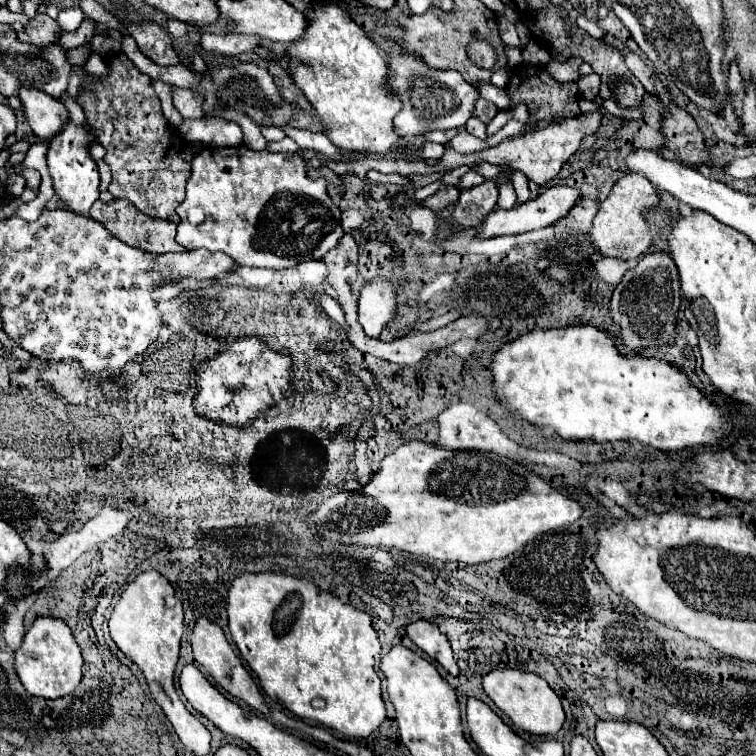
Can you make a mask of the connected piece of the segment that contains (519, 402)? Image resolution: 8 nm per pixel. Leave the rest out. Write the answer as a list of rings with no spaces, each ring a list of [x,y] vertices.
[[[571,325],[563,329],[535,329],[503,345],[493,357],[493,379],[497,397],[521,419],[537,427],[553,427],[563,439],[579,441],[639,441],[665,453],[679,453],[691,447],[715,445],[733,431],[729,411],[721,411],[709,401],[683,371],[665,359],[625,357],[615,347],[615,339],[593,325]]]

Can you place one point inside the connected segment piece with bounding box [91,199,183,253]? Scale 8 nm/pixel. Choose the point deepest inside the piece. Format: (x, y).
(131, 226)

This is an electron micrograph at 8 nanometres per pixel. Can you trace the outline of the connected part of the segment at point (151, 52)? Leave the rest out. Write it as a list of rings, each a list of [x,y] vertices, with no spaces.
[[[133,23],[127,25],[125,29],[137,41],[141,53],[149,57],[153,63],[179,63],[167,29],[155,23]]]

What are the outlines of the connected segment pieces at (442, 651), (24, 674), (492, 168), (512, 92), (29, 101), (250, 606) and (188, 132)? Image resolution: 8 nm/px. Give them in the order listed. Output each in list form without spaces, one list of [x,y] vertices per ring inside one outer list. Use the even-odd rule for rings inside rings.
[[[415,621],[407,625],[407,635],[419,649],[423,649],[429,657],[433,657],[447,673],[451,673],[453,677],[459,675],[459,667],[455,663],[451,645],[447,637],[437,629],[437,625],[429,621]]]
[[[39,617],[25,633],[23,645],[15,651],[15,669],[21,683],[31,695],[43,699],[59,699],[73,693],[73,689],[81,683],[81,667],[81,649],[73,639],[71,629],[65,621],[53,617]]]
[[[480,162],[474,165],[471,170],[483,175],[485,178],[492,178],[496,177],[500,173],[500,166],[498,165],[491,165],[487,162]]]
[[[521,63],[521,65],[517,65],[517,67],[511,71],[511,77],[509,77],[509,83],[507,83],[505,91],[507,91],[509,99],[511,99],[511,105],[509,105],[509,109],[517,107],[519,103],[525,103],[525,105],[527,105],[527,109],[529,109],[529,119],[527,119],[527,123],[525,123],[525,129],[523,129],[521,133],[525,133],[525,131],[535,131],[535,127],[537,127],[537,121],[553,121],[553,119],[563,119],[563,117],[577,117],[577,115],[581,113],[581,111],[579,111],[579,93],[577,93],[577,83],[575,83],[575,81],[569,81],[569,83],[559,83],[559,81],[553,81],[553,77],[547,73],[547,69],[545,69],[543,65],[529,65],[529,63]]]
[[[19,89],[19,99],[23,101],[25,117],[33,133],[43,141],[49,141],[61,133],[61,125],[69,121],[69,111],[63,101],[41,93],[39,89]]]
[[[243,573],[239,575],[227,599],[229,631],[243,659],[255,671],[263,691],[283,703],[301,719],[317,721],[351,739],[369,737],[385,721],[381,699],[381,681],[375,673],[375,655],[381,651],[377,633],[369,615],[341,603],[313,583],[281,573]]]
[[[185,119],[177,131],[187,141],[199,141],[213,147],[235,147],[241,145],[243,133],[239,125],[229,121],[211,121],[211,119]]]

